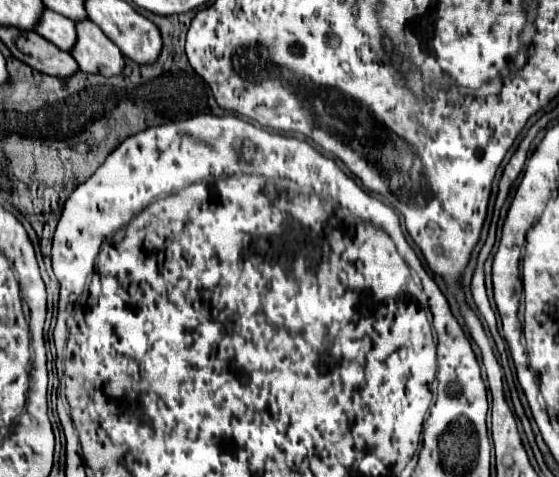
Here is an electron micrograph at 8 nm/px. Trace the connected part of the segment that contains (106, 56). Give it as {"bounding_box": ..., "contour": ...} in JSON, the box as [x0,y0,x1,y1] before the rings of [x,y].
{"bounding_box":[71,20,125,78],"contour":[[[91,20],[77,22],[77,44],[71,54],[79,68],[87,74],[101,74],[111,78],[119,76],[125,68],[121,50]]]}

